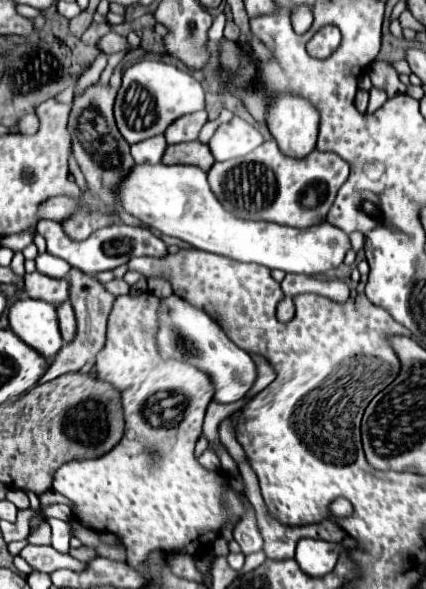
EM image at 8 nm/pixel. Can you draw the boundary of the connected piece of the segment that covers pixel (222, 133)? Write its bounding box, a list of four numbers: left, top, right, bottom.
[208,117,262,161]

